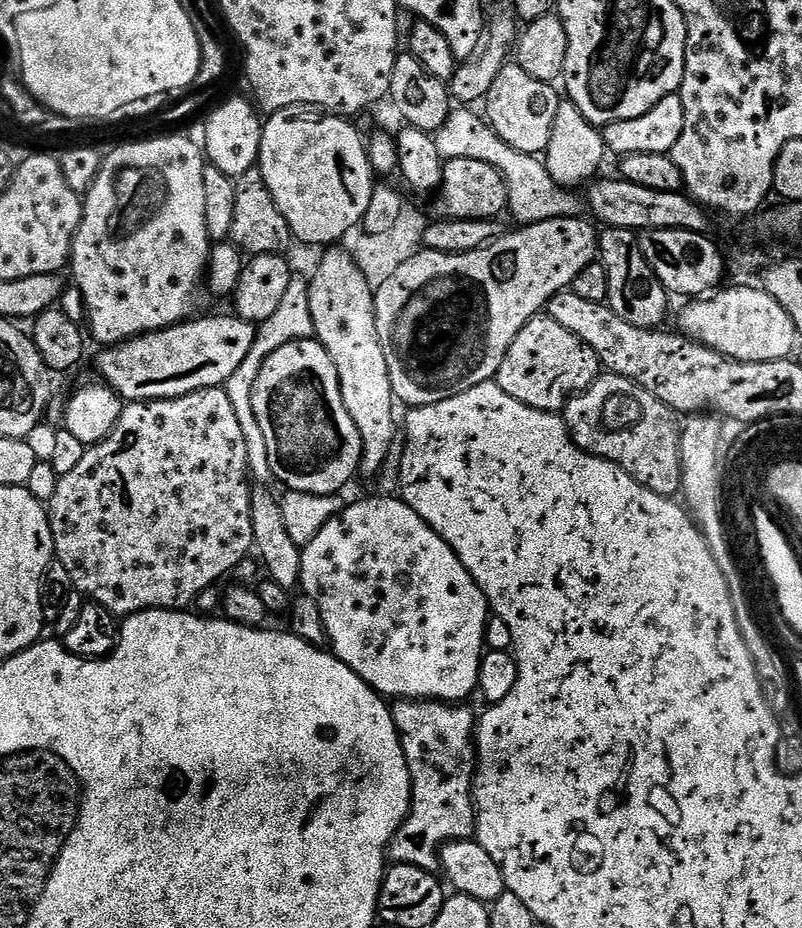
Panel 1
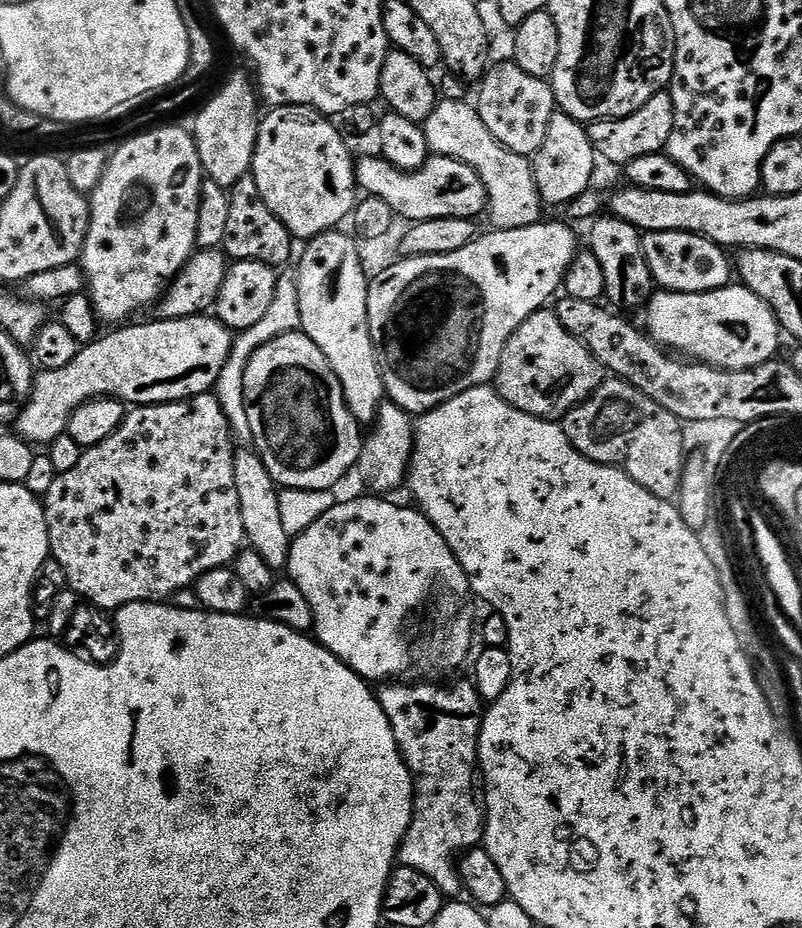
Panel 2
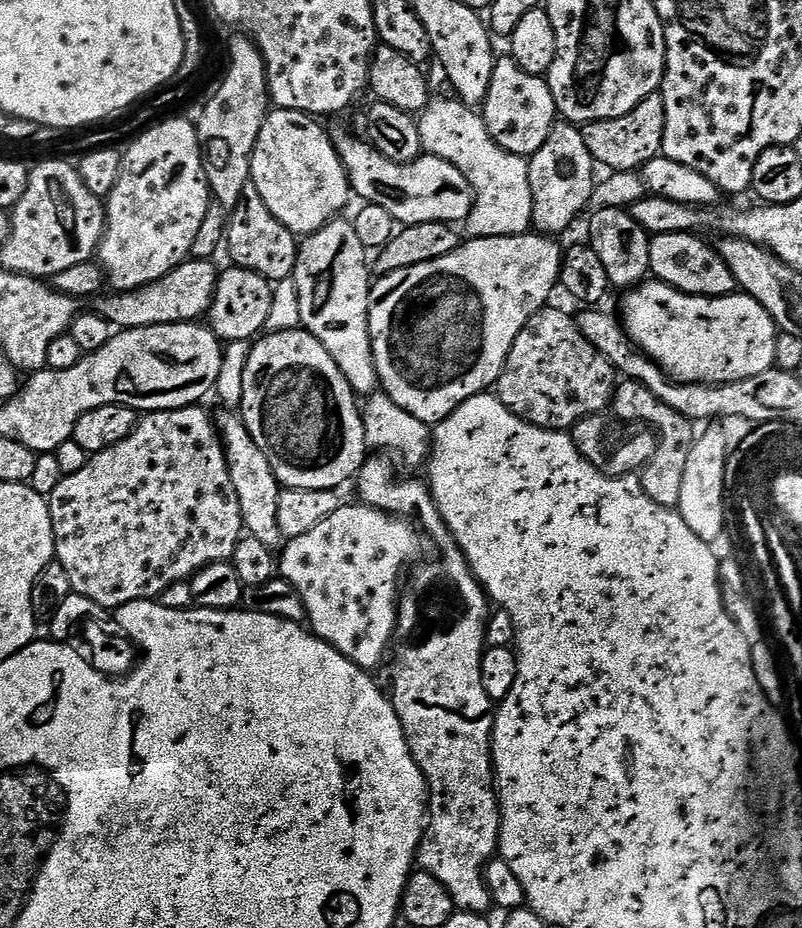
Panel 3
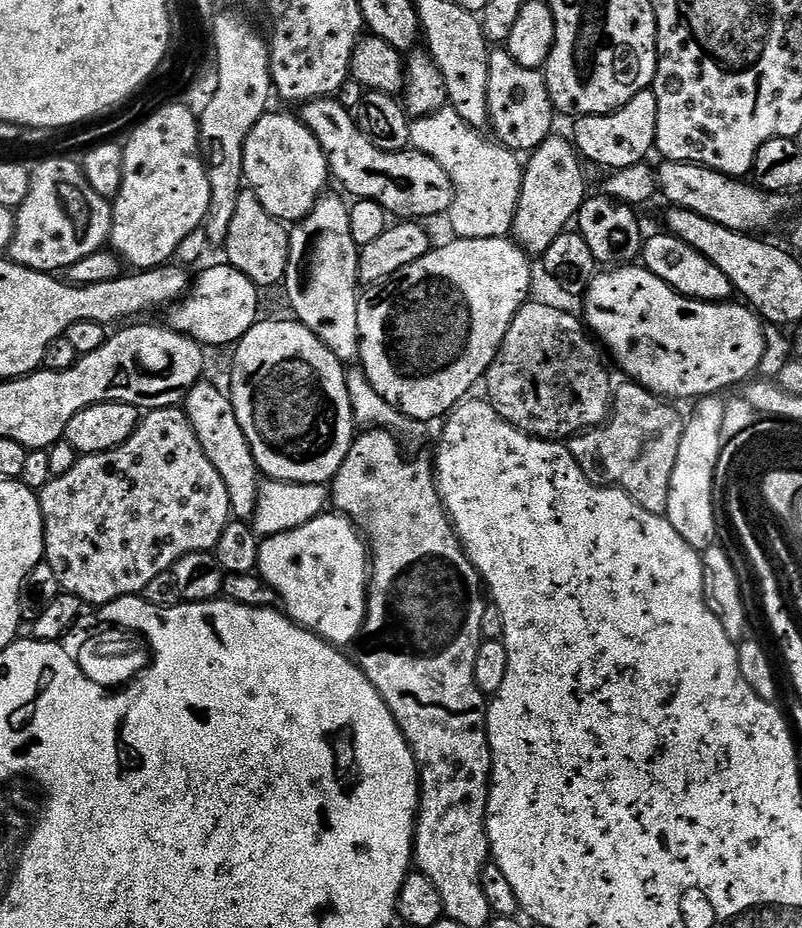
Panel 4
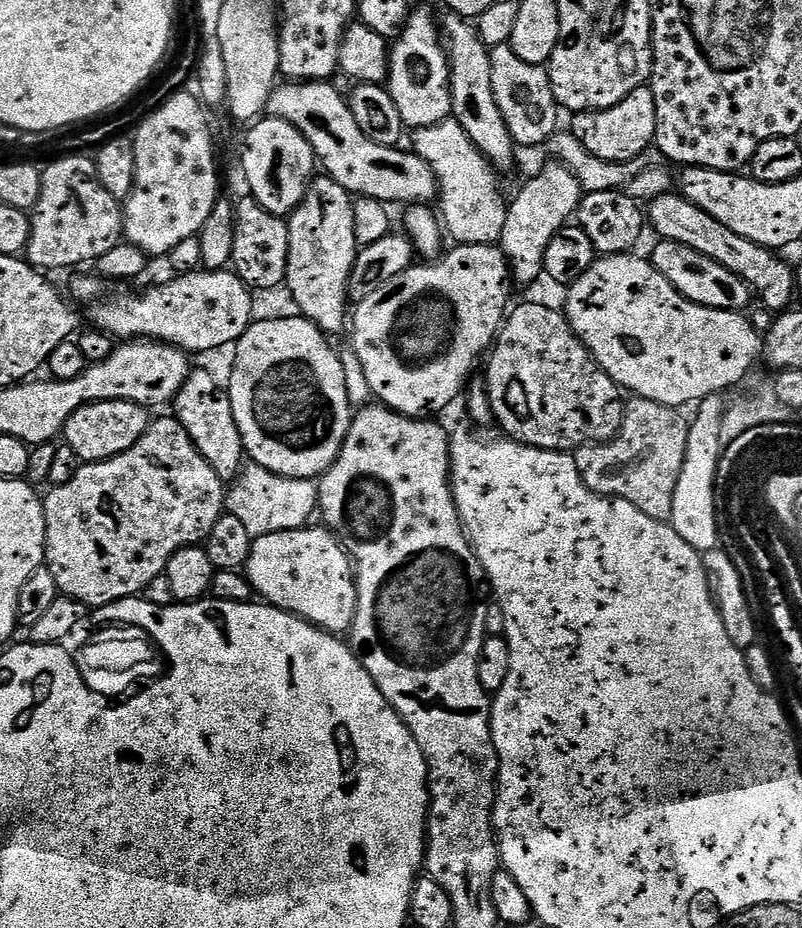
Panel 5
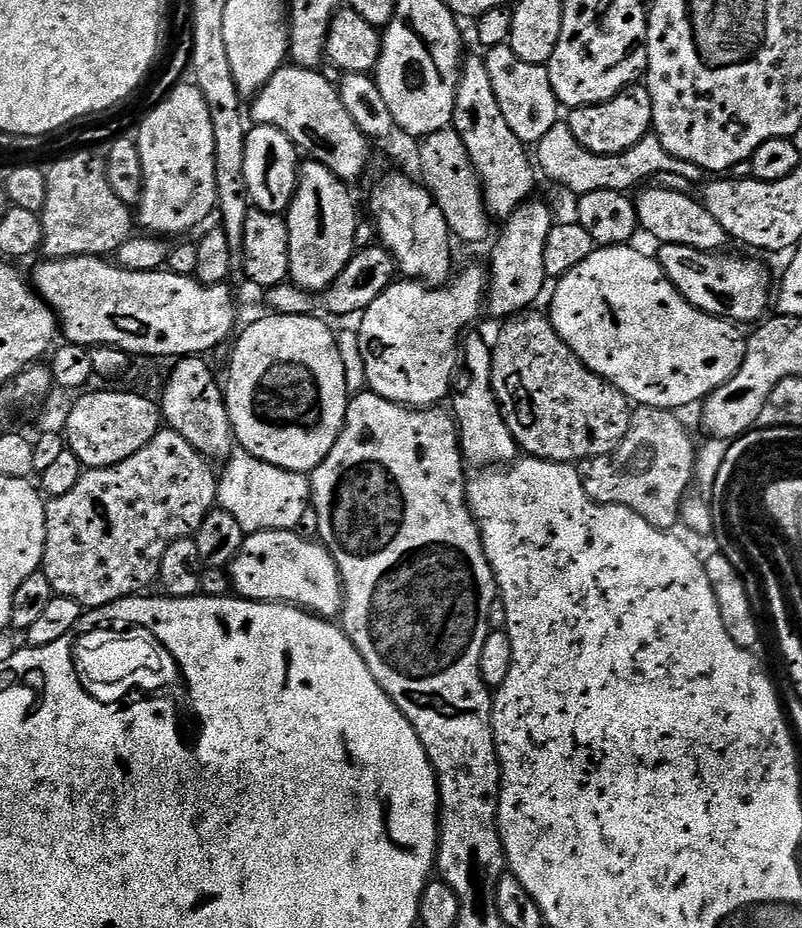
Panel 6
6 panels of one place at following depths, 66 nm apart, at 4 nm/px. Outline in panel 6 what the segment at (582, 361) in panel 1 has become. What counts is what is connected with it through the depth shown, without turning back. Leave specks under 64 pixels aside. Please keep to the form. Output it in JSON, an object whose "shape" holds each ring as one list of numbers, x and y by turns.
{"shape":[[528,310,513,316,504,325,492,348,492,388,517,445,537,460,571,465,595,456,605,456,618,447,626,438,632,421,628,397,581,362,578,354,574,354,574,350,570,350,570,346,566,346,566,342,556,334,547,315]]}

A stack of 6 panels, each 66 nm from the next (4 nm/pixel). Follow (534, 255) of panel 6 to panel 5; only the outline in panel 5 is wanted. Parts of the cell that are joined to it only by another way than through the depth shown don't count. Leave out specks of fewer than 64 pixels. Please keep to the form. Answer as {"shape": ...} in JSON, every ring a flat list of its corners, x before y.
{"shape":[[550,160,538,176,523,186,515,200,513,198,509,203,506,225,499,243,510,263,515,281,518,279,521,285,527,286,543,273,546,248,552,238,569,223,568,218,579,211,583,197,583,188,574,178,573,172,559,161]]}

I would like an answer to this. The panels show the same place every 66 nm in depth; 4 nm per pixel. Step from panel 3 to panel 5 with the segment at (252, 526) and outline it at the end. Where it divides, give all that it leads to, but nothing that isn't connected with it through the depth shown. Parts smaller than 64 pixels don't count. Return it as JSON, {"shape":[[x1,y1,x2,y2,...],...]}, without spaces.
{"shape":[[189,371,188,381,182,386,182,390,177,394,174,401,174,415,186,430,186,434,190,434,190,438,196,449,202,454,202,458,206,458,206,462,210,462,210,466,214,471,226,482,235,481,246,464,244,439,238,430,238,422,234,422,234,410,225,385,221,381,220,384,216,381,214,373]]}

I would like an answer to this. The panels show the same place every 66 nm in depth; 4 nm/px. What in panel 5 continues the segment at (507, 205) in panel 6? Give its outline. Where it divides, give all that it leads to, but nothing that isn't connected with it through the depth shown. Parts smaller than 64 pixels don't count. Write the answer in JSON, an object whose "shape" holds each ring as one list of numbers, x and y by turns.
{"shape":[[455,14,445,15,445,20,442,20,442,43,448,53,448,69,450,70,450,90,452,91,452,116,459,124,461,124,466,130,466,134,470,134,470,140,478,146,478,150,483,156,492,164,492,167,497,170,503,170,503,168,508,168,516,160,516,152,518,153,517,145,512,142,512,135,510,130,506,126,506,122,502,118,502,110,498,110,498,102,494,102,494,86,490,86,490,58,492,53,482,42,480,37,480,31,476,29,475,23,471,19,458,16]]}

